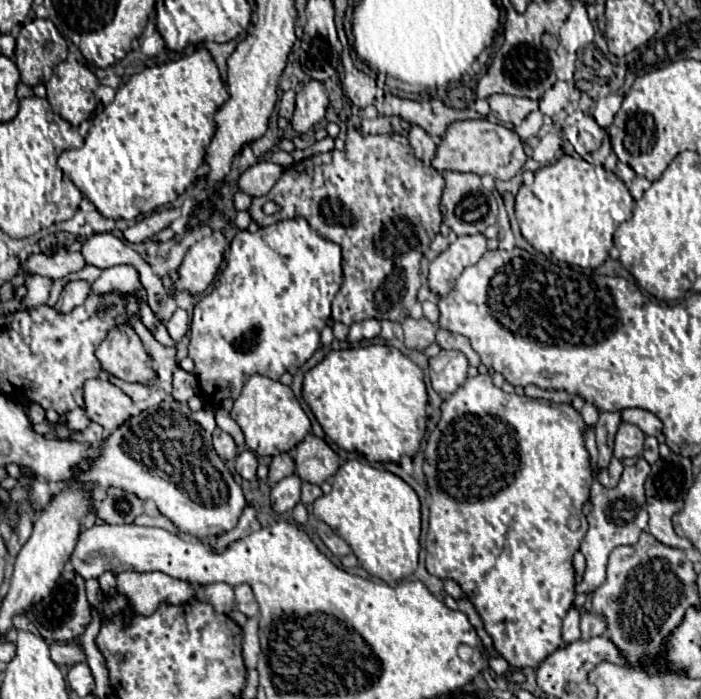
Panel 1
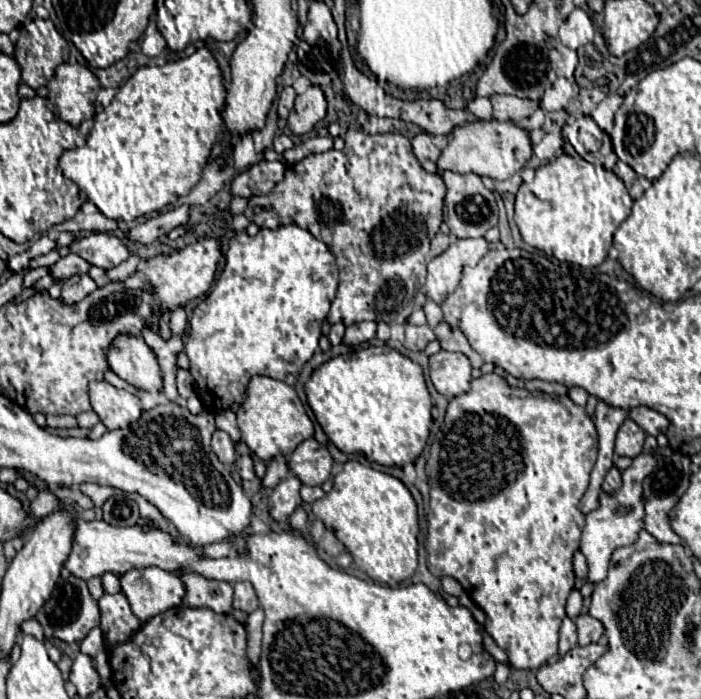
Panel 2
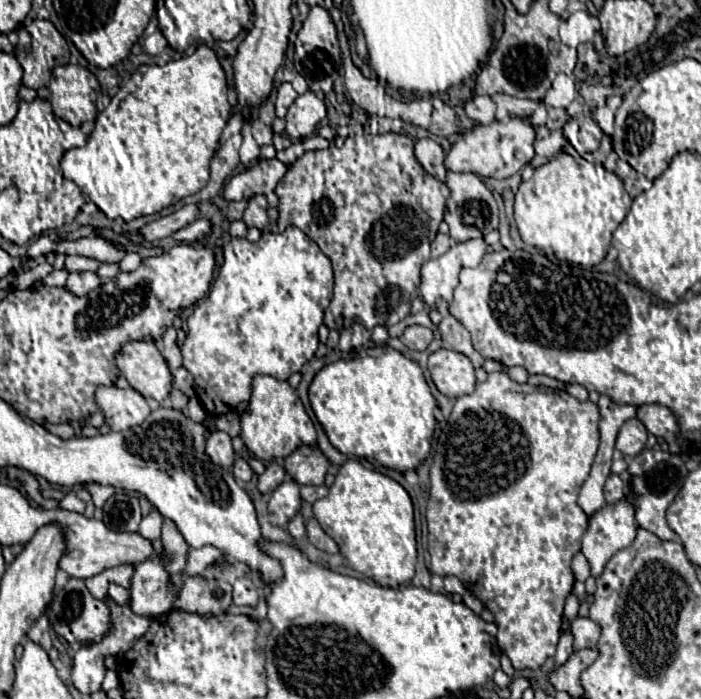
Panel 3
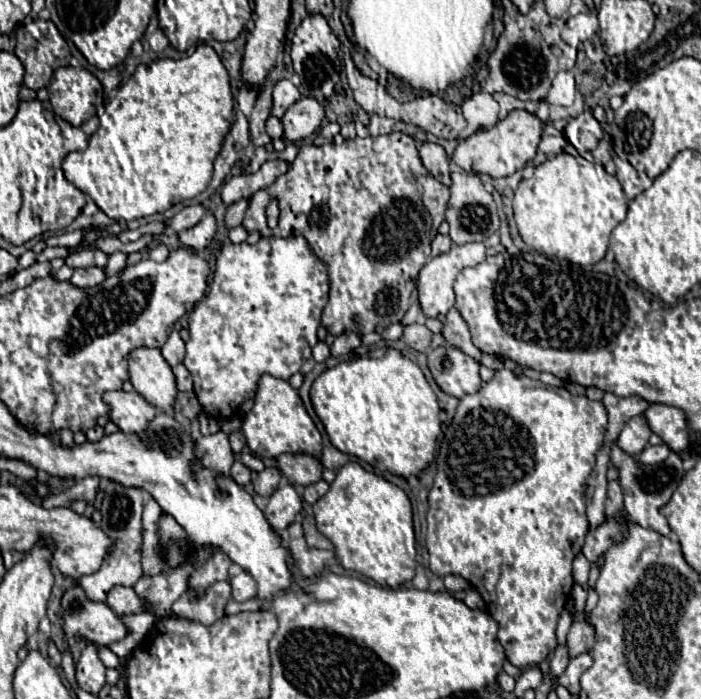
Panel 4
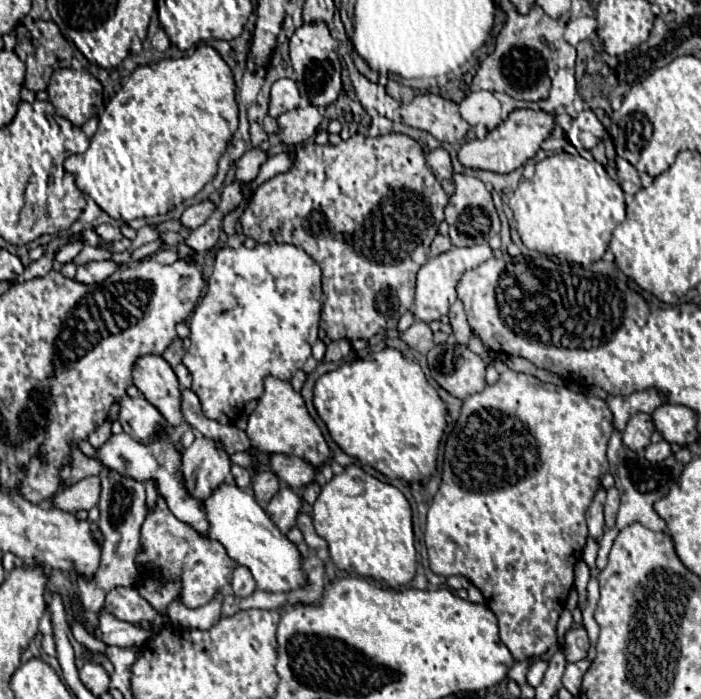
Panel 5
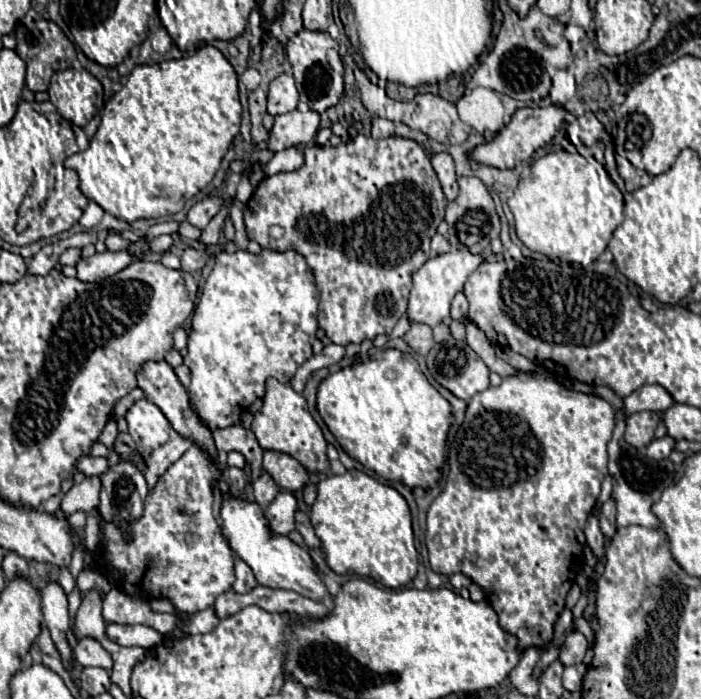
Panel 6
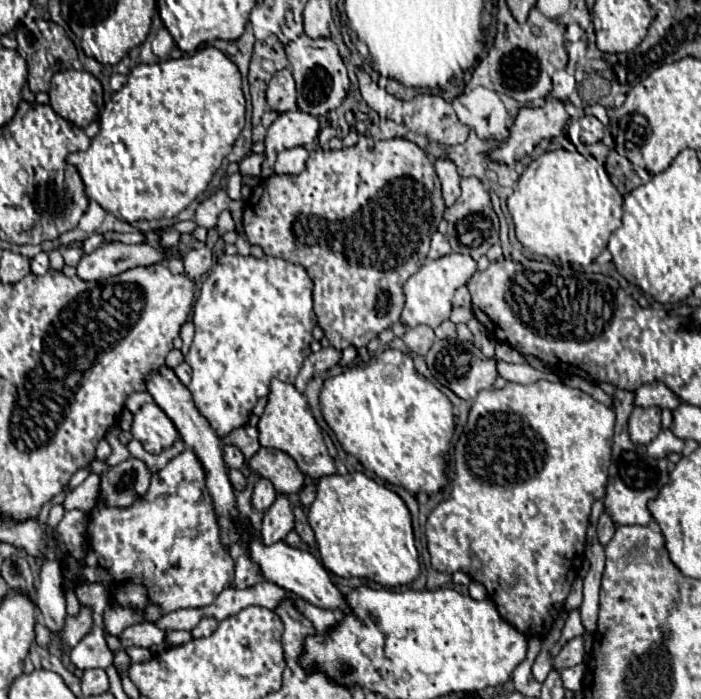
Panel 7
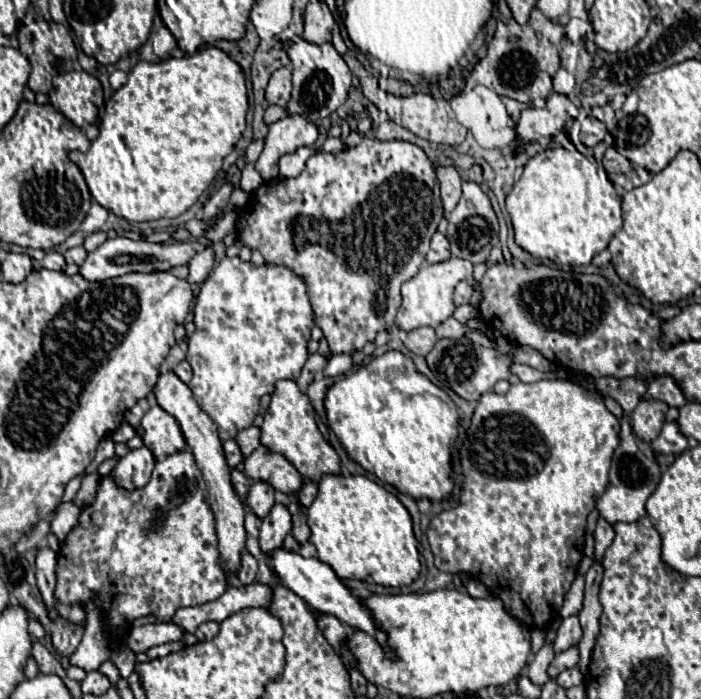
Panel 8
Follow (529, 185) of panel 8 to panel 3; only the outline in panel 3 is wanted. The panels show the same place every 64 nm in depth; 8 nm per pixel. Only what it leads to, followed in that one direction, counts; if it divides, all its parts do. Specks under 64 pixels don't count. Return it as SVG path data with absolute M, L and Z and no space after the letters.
M560 152L550 162L538 166L534 170L534 176L528 182L520 184L516 192L516 202L514 202L514 220L522 240L542 250L546 256L554 254L558 260L568 260L580 266L596 266L604 260L610 248L612 234L618 228L618 224L626 218L630 204L632 204L632 198L626 194L620 178L604 170L602 164L590 164L582 158L578 162L570 154Z

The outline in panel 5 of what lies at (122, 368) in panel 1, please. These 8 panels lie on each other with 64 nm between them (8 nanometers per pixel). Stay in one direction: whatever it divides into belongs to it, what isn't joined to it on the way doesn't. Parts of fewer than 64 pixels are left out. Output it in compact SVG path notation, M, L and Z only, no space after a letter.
M142 356L134 364L134 386L146 396L150 404L154 404L168 424L184 426L186 420L182 416L182 392L176 380L174 370L162 356Z

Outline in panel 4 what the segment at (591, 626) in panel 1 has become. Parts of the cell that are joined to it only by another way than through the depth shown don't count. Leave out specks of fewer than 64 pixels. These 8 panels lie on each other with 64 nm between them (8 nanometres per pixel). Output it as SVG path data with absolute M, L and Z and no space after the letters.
M576 620L568 632L566 646L568 646L570 658L576 658L584 652L590 652L594 646L594 628L584 620Z

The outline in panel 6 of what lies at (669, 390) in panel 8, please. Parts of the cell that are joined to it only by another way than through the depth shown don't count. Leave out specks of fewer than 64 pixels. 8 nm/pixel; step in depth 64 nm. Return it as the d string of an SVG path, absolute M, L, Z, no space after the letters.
M652 384L652 386L642 386L636 392L632 392L630 396L624 398L624 408L626 408L626 416L640 412L640 410L650 410L650 412L664 412L668 410L672 404L676 404L672 400L672 396L660 388L660 384Z

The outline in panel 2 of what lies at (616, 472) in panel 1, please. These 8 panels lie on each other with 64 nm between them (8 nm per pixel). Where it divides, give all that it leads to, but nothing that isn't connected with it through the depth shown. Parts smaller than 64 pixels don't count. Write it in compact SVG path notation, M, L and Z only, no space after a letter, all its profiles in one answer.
M610 468L606 478L604 478L604 484L602 484L602 490L604 492L618 492L620 490L620 484L622 484L622 478L620 478L620 472L616 468Z

